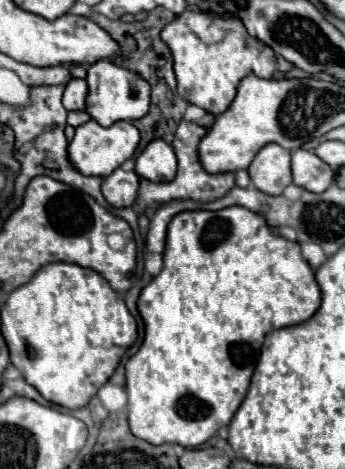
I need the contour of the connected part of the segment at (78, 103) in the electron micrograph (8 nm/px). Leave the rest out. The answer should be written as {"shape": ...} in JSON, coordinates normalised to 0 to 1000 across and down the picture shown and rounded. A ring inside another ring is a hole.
{"shape":[[[209,166],[197,171],[186,188],[186,209],[180,222],[191,235],[243,235],[243,205],[249,205],[249,171],[238,166]]]}

